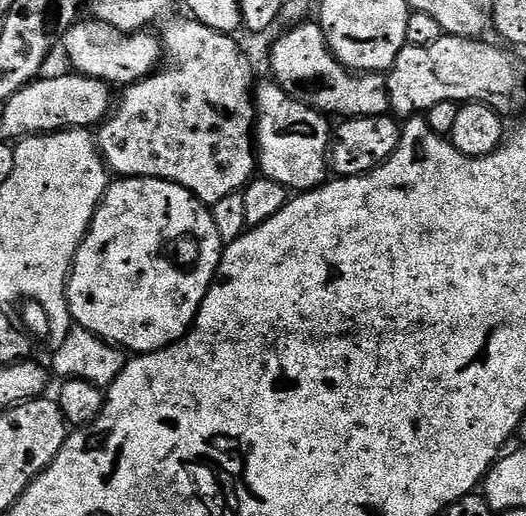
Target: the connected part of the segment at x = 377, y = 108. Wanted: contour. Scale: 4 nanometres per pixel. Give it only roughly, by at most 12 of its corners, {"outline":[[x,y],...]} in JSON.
{"outline":[[320,22],[274,41],[272,82],[329,117],[389,111],[381,73],[348,71]]}

